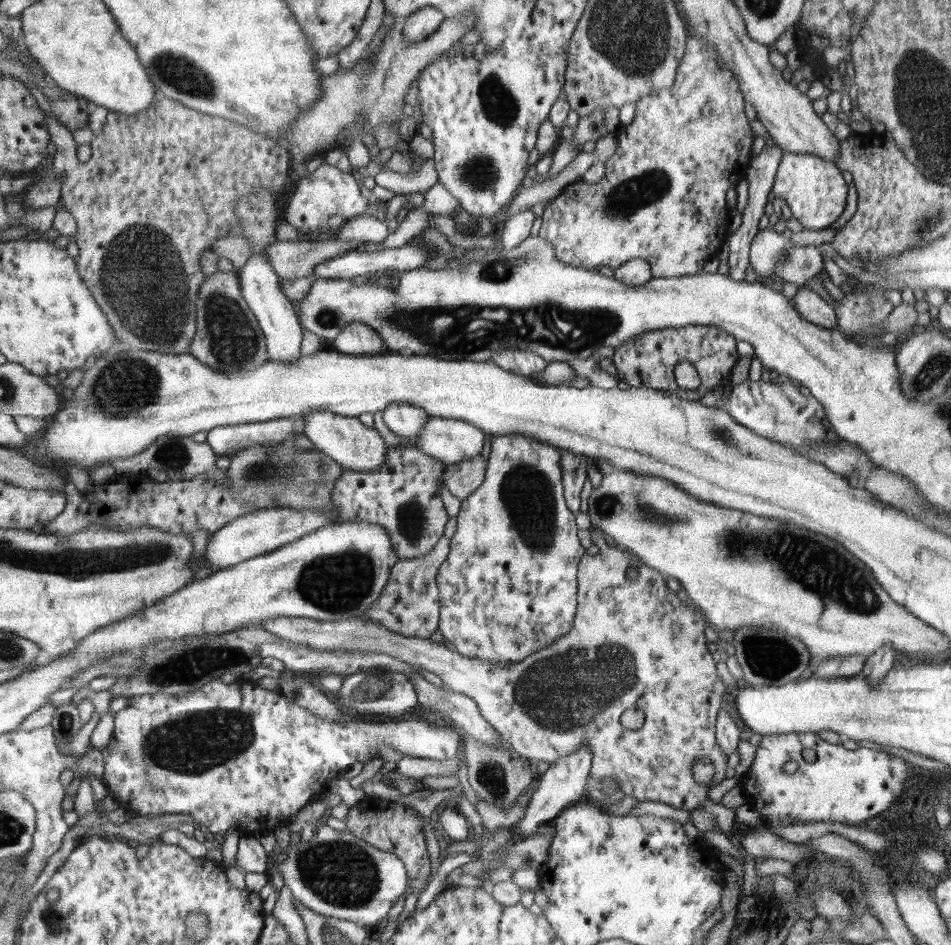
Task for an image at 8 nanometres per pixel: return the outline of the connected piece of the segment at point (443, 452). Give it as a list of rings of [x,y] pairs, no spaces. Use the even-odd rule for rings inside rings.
[[[431,416],[412,442],[430,456],[452,465],[478,456],[485,440],[486,433],[469,422]]]

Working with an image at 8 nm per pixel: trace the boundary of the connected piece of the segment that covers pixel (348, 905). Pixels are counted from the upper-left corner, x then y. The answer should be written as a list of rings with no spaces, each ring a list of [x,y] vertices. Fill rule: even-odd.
[[[319,824],[310,840],[286,849],[288,857],[274,866],[270,874],[276,868],[281,870],[294,900],[323,916],[372,926],[388,917],[388,910],[407,890],[409,877],[404,861],[349,830],[338,831],[327,824]]]

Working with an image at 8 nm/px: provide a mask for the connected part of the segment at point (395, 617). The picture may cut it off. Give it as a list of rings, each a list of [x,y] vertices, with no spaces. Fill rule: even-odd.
[[[443,535],[429,554],[399,560],[391,568],[389,582],[385,584],[385,590],[381,592],[380,598],[362,615],[398,635],[430,639],[434,630],[439,627],[440,603],[436,577],[438,569],[448,558],[450,543],[451,540]]]

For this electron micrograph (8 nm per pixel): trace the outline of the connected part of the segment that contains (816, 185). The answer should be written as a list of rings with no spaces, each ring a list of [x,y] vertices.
[[[785,153],[778,166],[772,195],[786,202],[793,217],[804,229],[828,229],[844,212],[849,186],[839,168],[816,155]]]

